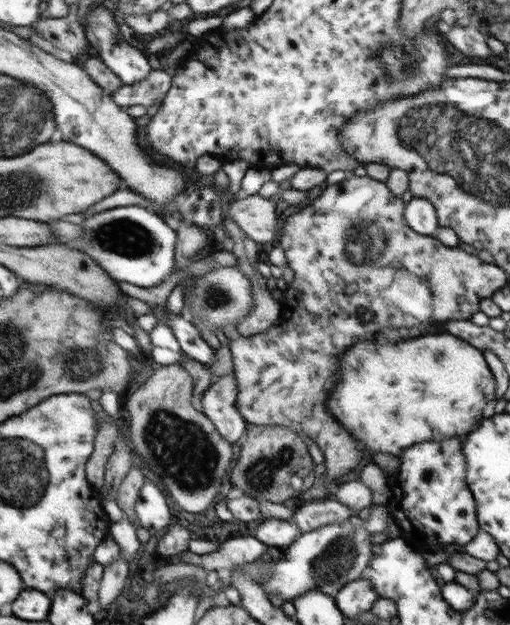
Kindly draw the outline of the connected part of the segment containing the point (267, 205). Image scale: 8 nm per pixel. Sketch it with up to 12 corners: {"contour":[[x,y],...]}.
{"contour":[[258,194],[226,204],[251,240],[262,245],[277,238],[273,200]]}

